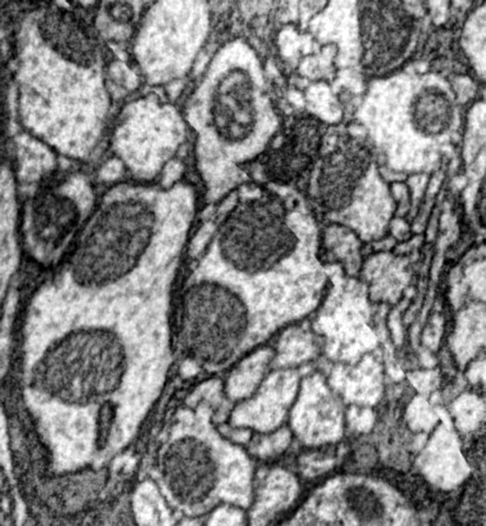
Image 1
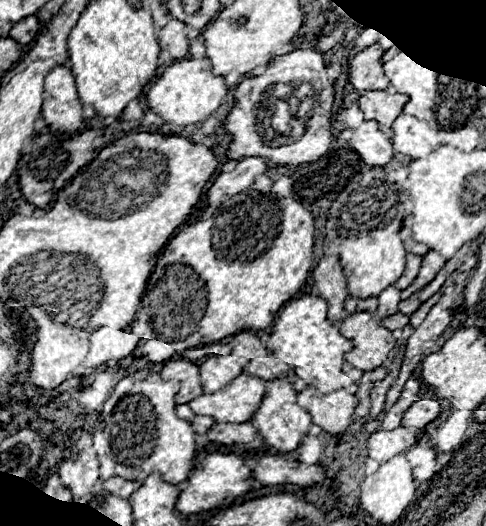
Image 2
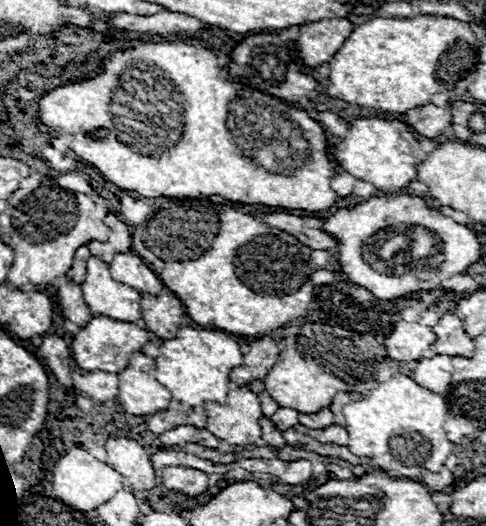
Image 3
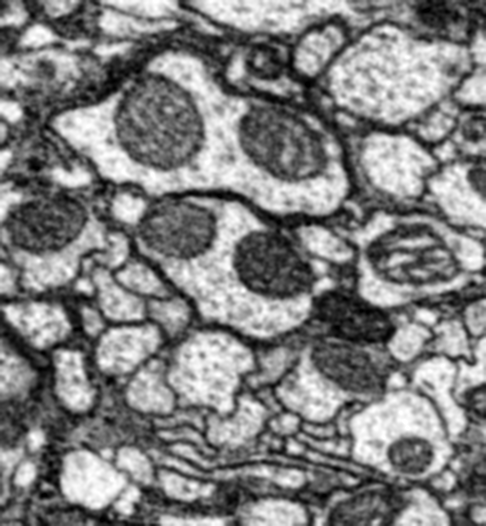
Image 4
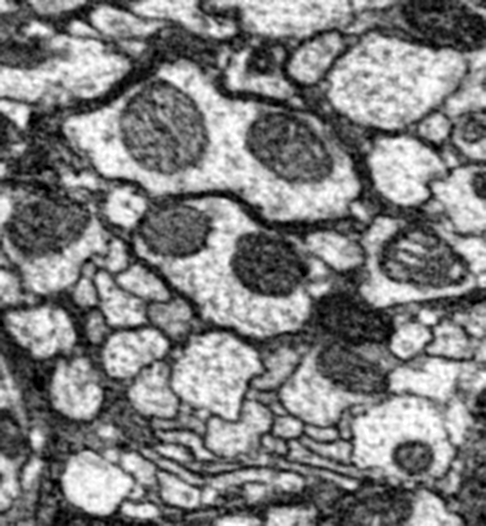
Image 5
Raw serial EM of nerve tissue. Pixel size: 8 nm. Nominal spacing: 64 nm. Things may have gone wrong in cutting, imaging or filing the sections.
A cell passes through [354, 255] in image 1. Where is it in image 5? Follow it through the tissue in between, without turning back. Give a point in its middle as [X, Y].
[283, 362]

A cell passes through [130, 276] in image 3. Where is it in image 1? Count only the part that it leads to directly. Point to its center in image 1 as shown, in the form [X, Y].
[240, 385]

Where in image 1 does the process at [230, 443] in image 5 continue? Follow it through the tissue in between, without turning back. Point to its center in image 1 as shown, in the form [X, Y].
[387, 273]

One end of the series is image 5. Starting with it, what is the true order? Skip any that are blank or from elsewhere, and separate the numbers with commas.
5, 4, 2, 3, 1

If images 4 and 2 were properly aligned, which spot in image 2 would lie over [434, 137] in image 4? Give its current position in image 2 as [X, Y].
[183, 45]

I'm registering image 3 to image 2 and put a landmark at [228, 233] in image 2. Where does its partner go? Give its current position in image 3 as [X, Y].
[257, 251]

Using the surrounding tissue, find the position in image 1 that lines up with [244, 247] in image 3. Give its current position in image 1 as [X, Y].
[235, 262]

